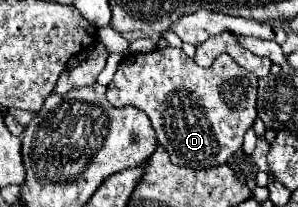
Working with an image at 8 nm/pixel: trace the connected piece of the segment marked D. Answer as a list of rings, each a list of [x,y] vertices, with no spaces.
[[[163,48],[153,50],[147,54],[129,54],[119,64],[113,80],[107,86],[107,100],[115,108],[135,106],[143,110],[155,128],[159,142],[169,152],[169,158],[177,166],[191,166],[191,168],[211,168],[225,164],[237,150],[243,146],[243,136],[257,118],[255,110],[257,98],[257,76],[249,74],[241,68],[229,54],[221,54],[209,68],[199,68],[195,60],[185,56],[181,48]]]

